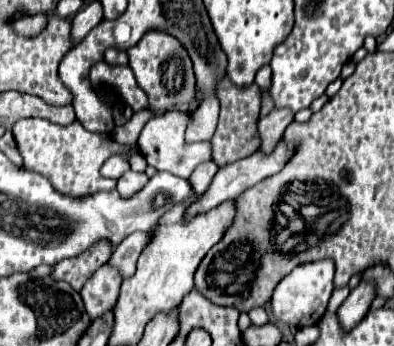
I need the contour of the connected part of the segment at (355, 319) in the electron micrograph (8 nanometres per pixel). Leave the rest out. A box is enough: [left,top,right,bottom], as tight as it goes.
[338,280,376,330]

